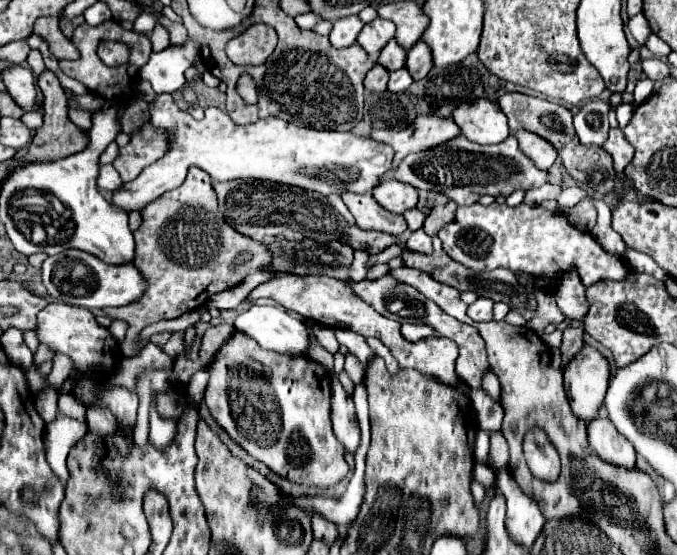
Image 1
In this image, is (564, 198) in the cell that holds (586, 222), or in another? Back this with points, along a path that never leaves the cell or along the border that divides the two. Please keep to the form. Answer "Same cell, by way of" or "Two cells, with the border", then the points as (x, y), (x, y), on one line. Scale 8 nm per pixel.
Two cells, with the border (563, 210), (573, 208), (574, 206), (576, 206), (576, 204), (578, 204), (581, 200), (583, 200), (586, 196), (590, 194)

